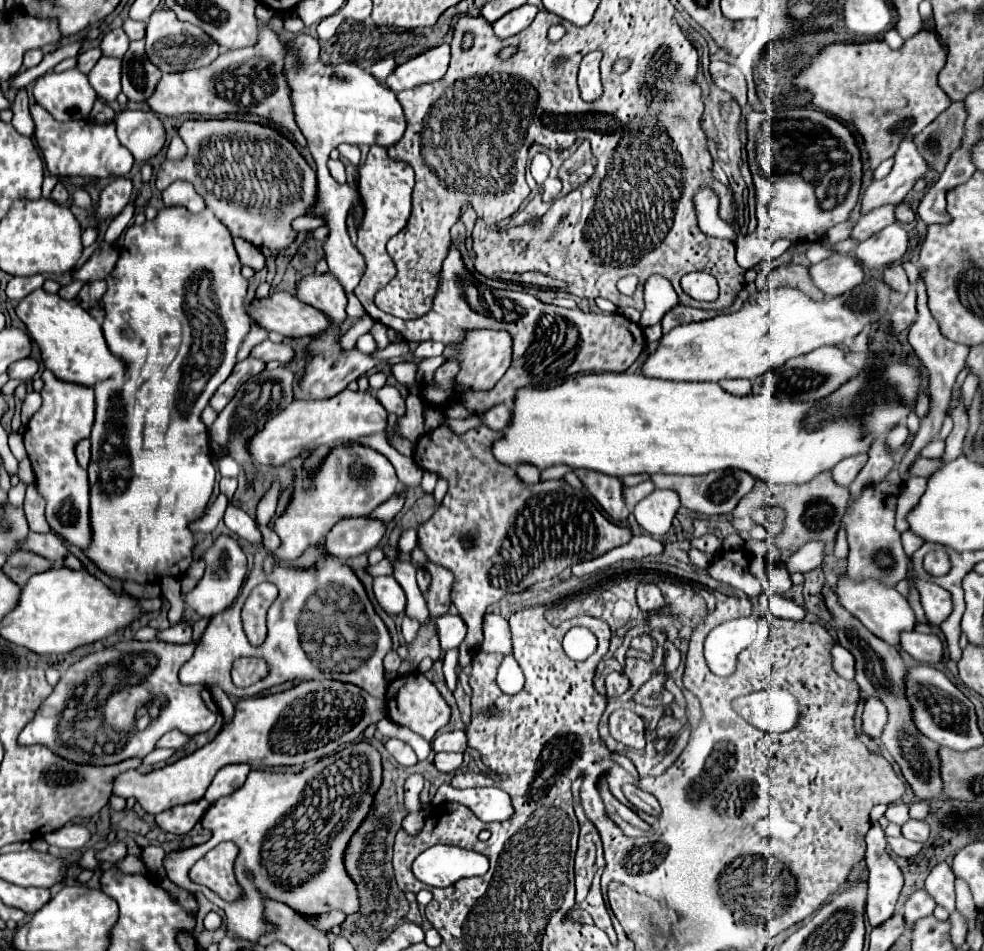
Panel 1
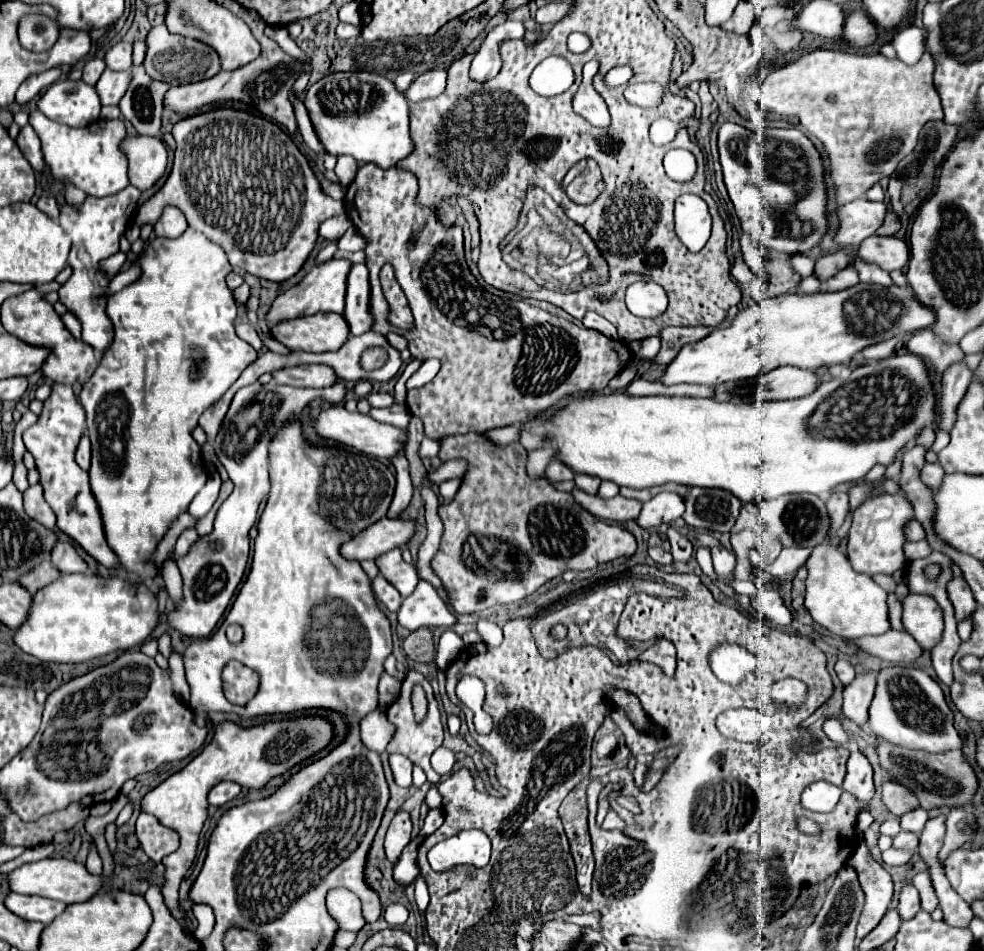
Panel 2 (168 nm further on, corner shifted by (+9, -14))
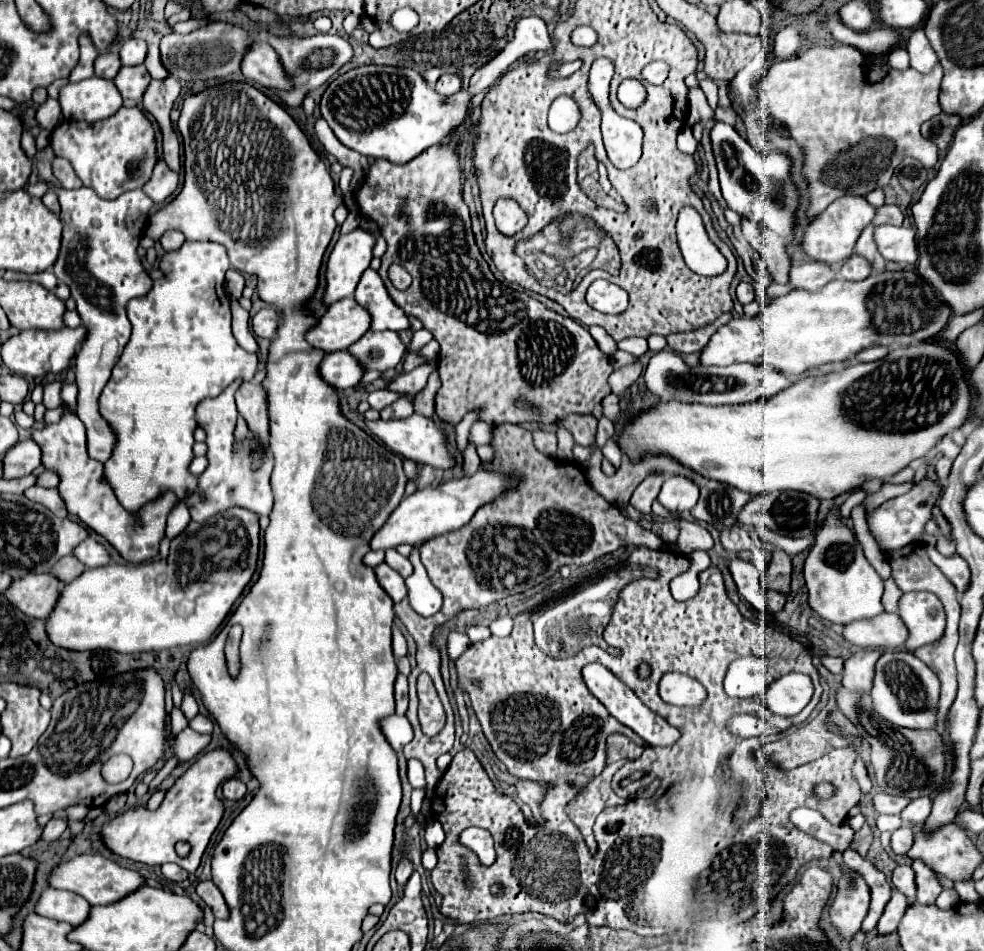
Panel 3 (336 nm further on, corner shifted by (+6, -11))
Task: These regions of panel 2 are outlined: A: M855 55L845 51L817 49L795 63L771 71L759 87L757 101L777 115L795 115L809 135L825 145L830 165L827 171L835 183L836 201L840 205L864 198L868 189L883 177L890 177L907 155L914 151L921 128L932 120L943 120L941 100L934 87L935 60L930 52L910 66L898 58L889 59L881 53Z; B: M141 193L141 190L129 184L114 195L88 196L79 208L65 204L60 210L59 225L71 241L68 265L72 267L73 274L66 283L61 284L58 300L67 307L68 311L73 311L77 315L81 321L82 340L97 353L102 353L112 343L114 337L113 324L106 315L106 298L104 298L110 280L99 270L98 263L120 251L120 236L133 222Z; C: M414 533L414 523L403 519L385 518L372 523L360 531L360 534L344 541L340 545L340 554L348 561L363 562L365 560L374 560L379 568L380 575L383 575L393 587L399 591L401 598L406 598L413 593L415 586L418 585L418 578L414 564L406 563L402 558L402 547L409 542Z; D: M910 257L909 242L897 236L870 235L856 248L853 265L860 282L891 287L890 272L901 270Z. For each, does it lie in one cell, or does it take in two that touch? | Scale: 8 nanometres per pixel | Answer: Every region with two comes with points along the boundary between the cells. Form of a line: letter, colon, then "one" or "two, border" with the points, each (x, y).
A: one
B: one
C: two, border (401, 548), (398, 546), (390, 548), (374, 560)
D: two, border (855, 256), (860, 257), (865, 262), (876, 264), (889, 272)

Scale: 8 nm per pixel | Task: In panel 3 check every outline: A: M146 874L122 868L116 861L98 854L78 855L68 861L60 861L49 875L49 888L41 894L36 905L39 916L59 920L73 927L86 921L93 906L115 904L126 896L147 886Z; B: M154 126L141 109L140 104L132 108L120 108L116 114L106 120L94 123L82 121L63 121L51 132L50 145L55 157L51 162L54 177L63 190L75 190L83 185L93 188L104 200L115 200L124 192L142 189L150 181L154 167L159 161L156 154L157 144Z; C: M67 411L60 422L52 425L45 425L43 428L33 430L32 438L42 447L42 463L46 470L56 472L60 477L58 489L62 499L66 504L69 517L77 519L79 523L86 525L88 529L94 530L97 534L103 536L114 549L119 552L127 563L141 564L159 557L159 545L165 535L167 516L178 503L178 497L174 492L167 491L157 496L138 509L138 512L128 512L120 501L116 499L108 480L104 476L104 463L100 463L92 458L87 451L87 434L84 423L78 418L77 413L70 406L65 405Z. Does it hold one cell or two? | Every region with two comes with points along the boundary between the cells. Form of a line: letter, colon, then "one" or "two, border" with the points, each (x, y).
A: two, border (49, 886), (74, 891), (92, 906)
B: two, border (55, 156), (65, 157), (71, 164), (75, 175), (83, 184)
C: one

